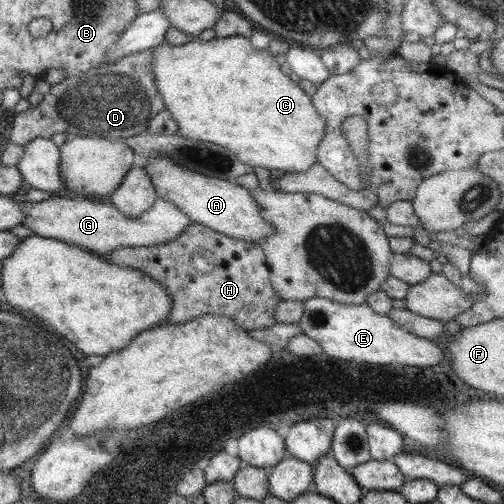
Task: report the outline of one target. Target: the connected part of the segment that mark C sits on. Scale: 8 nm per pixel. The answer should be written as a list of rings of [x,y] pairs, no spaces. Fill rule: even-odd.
[[[225,36],[221,38],[213,37],[208,41],[200,40],[193,37],[187,44],[181,46],[171,46],[167,42],[163,42],[153,47],[153,58],[151,58],[151,73],[153,73],[153,81],[157,85],[159,97],[163,99],[163,106],[171,118],[177,123],[177,133],[181,137],[193,138],[193,140],[203,140],[203,142],[215,142],[219,146],[229,148],[231,152],[235,152],[237,160],[243,165],[254,168],[264,168],[267,170],[279,170],[285,173],[303,173],[304,170],[310,168],[317,163],[316,152],[318,150],[319,140],[323,138],[325,132],[325,119],[315,111],[310,96],[297,85],[296,79],[292,76],[286,76],[279,71],[280,58],[274,57],[267,50],[258,51],[251,46],[248,38],[244,36]]]

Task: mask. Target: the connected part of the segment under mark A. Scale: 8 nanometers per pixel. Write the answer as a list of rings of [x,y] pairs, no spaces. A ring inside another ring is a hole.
[[[166,157],[147,159],[147,164],[143,166],[143,169],[146,170],[154,185],[156,196],[173,203],[192,223],[207,226],[207,228],[231,238],[251,242],[259,240],[259,238],[267,238],[275,232],[273,226],[260,216],[250,191],[245,190],[243,186],[238,186],[237,183],[195,174],[191,170],[172,164],[172,161]]]

